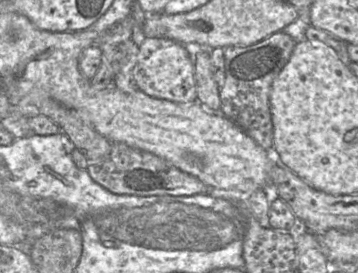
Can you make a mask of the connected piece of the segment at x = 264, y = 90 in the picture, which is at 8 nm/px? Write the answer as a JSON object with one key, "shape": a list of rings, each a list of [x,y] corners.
{"shape":[[[280,31],[250,46],[228,46],[224,48],[225,83],[220,88],[220,113],[234,122],[268,152],[271,152],[273,147],[273,124],[269,102],[271,85],[275,77],[287,64],[295,45],[296,42],[291,36]]]}

